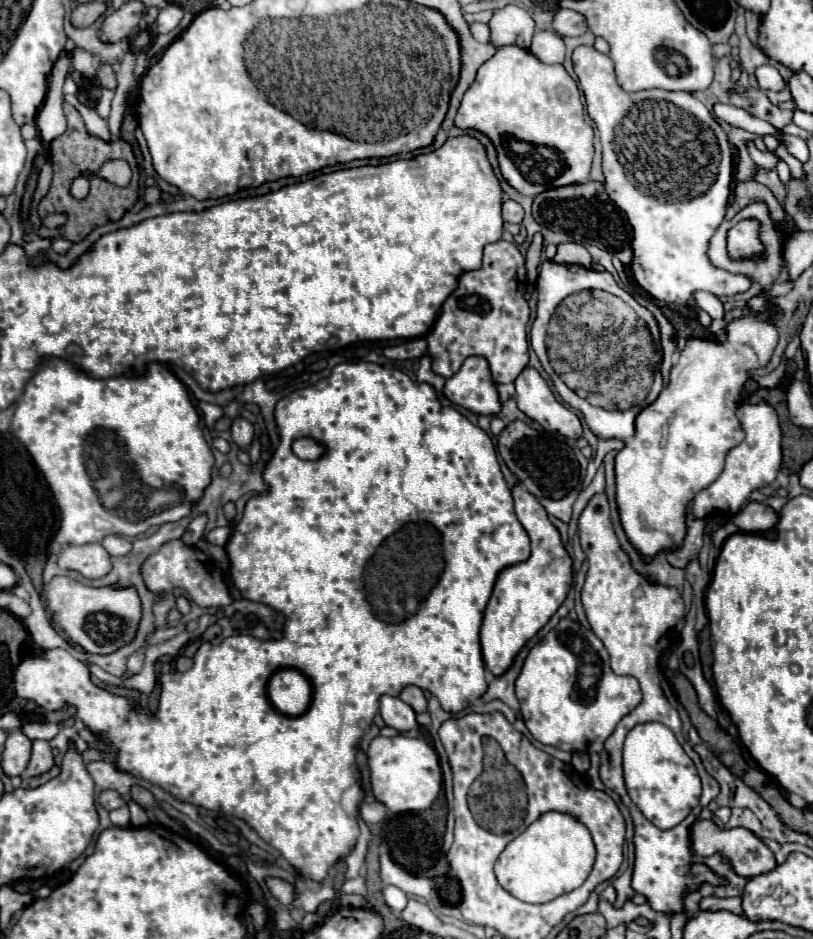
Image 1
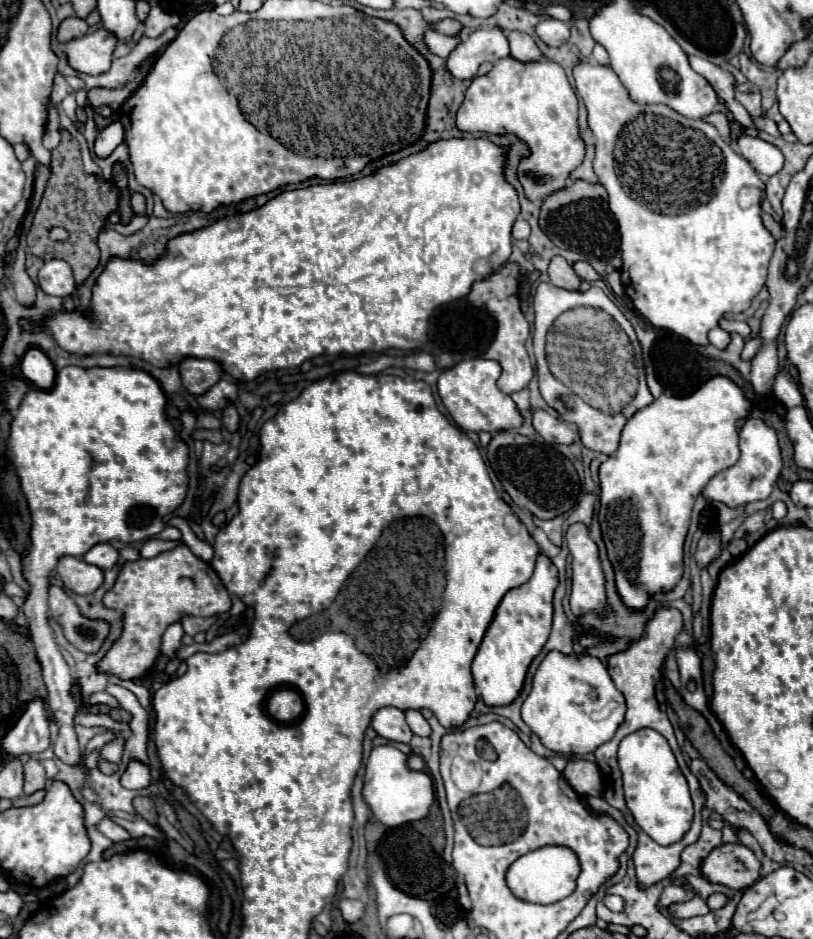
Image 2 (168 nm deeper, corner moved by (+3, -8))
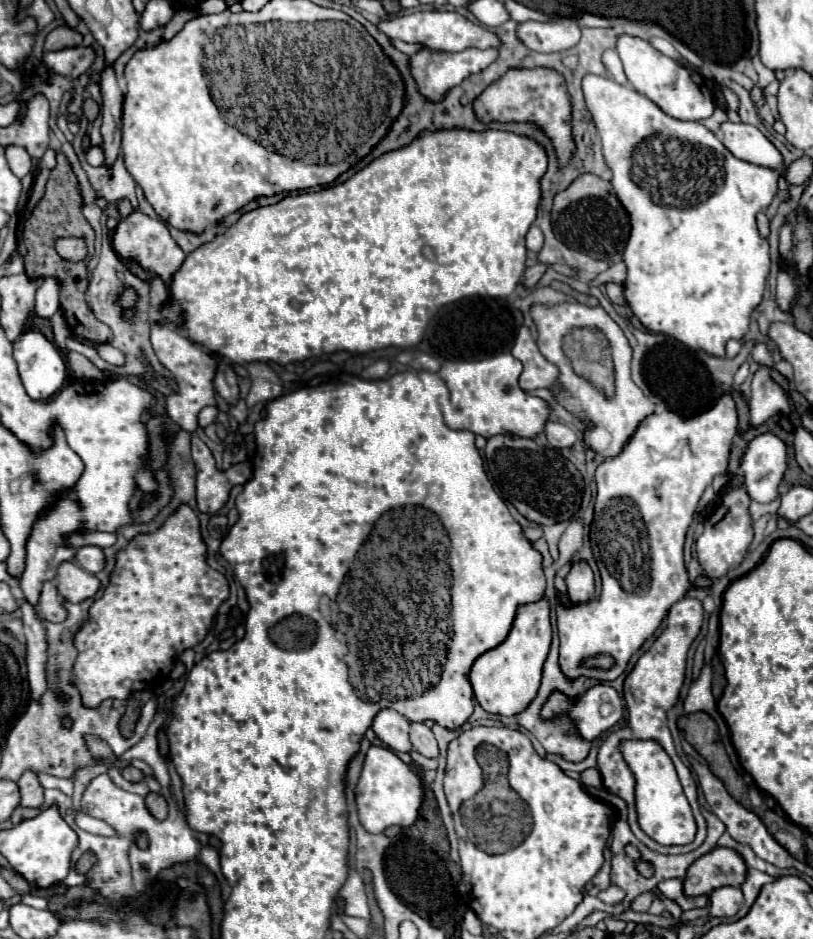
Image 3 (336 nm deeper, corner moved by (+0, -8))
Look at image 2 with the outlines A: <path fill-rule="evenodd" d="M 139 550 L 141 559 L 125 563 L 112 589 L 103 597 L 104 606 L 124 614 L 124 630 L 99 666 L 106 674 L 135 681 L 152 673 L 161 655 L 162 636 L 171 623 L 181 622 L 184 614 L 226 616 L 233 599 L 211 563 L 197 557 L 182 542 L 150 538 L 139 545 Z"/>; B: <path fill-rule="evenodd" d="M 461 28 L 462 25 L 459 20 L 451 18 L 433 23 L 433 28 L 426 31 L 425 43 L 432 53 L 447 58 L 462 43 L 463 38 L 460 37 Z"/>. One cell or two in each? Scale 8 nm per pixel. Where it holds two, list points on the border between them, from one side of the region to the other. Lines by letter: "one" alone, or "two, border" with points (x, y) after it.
A: two, border (181, 543), (170, 550), (161, 551), (148, 558), (141, 558)
B: two, border (433, 28), (448, 34), (459, 34)

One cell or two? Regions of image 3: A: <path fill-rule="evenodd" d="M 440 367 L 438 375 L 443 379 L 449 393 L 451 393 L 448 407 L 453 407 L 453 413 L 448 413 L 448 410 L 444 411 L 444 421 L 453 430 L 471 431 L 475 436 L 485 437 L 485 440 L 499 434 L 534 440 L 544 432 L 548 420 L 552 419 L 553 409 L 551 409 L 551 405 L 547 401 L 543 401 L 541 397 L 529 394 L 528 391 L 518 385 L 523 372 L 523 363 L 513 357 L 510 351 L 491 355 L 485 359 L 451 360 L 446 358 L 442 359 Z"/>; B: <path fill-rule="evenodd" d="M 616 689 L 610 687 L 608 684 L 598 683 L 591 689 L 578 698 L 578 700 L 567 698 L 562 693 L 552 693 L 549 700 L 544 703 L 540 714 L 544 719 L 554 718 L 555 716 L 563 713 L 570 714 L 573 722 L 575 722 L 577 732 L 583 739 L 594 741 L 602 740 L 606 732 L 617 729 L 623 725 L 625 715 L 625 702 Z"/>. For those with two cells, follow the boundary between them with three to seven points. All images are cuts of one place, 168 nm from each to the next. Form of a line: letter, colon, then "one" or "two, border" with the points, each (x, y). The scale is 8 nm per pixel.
A: one
B: one

